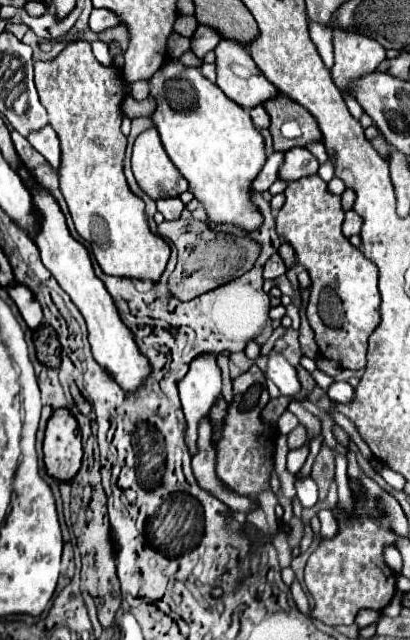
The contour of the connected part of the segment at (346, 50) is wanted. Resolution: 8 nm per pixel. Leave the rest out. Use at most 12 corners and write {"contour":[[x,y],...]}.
{"contour":[[334,29],[332,79],[350,113],[364,111],[350,95],[358,75],[370,75],[386,49],[366,35]]}

